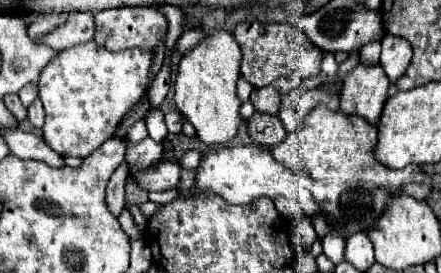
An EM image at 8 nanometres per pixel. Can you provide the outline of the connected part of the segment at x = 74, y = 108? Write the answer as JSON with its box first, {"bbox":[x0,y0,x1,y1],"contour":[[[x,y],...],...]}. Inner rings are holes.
{"bbox":[38,41,152,159],"contour":[[[88,41],[84,45],[76,45],[72,49],[62,51],[60,57],[54,59],[42,71],[42,77],[40,77],[40,83],[38,83],[40,99],[42,99],[44,109],[46,109],[46,121],[44,121],[44,127],[42,127],[42,137],[48,143],[48,147],[52,147],[62,157],[74,155],[74,157],[84,159],[94,149],[98,149],[100,143],[110,139],[114,135],[118,121],[142,97],[144,87],[146,87],[146,79],[148,79],[150,61],[152,61],[152,55],[144,53],[140,49],[128,49],[128,51],[114,53],[114,51],[104,51],[94,41]]]}

